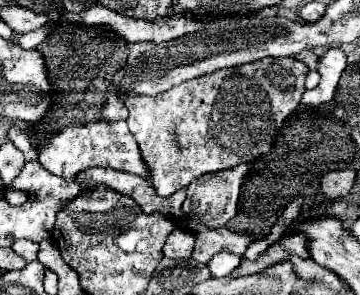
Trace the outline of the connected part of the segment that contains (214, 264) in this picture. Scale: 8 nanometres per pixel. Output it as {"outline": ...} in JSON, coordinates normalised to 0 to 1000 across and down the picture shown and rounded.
{"outline":[[[600,861],[583,888],[578,908],[589,922],[589,936],[639,936],[644,915],[656,915],[667,902],[672,875],[650,868],[650,861]]]}

